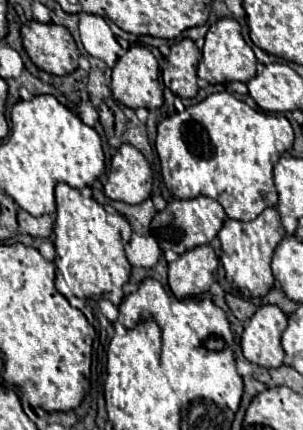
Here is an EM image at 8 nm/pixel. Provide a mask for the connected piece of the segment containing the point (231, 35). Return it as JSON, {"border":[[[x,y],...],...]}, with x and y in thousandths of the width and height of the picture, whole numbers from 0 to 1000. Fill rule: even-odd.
{"border":[[[719,44],[680,77],[667,112],[667,135],[650,156],[657,181],[693,195],[766,193],[766,188],[825,188],[845,174],[845,128],[825,105],[812,105],[792,58],[779,44]]]}

